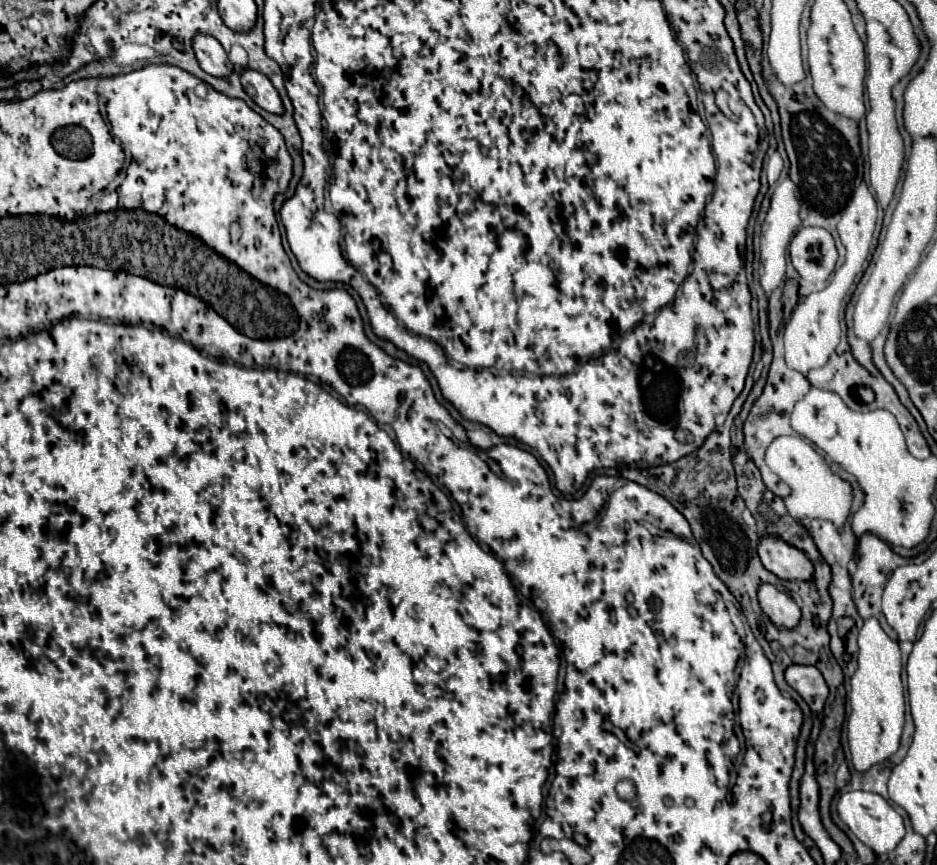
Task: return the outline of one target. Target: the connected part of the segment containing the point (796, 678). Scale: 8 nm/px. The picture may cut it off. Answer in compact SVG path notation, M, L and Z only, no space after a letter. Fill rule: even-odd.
M790 665L784 675L788 685L802 695L802 699L810 705L810 709L814 713L822 713L824 701L828 697L828 685L822 673L812 665Z

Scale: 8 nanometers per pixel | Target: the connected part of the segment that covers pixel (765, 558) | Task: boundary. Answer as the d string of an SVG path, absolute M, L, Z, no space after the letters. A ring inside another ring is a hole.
M776 535L760 537L758 557L764 563L764 567L776 573L780 579L808 581L814 573L814 567L806 553Z

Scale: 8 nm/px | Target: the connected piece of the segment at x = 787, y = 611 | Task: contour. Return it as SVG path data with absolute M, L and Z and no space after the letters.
M762 583L758 589L758 601L762 611L774 621L774 625L794 627L800 621L800 607L798 603L784 591L774 585Z

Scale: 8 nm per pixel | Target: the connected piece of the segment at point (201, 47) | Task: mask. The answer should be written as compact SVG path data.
M196 33L192 37L192 49L200 67L216 77L226 77L234 71L234 65L228 61L228 53L222 49L220 41L208 33Z

